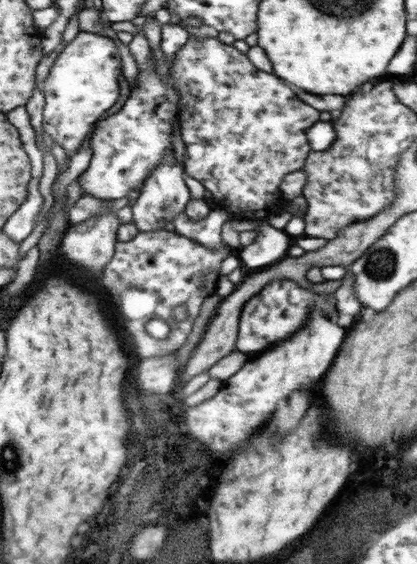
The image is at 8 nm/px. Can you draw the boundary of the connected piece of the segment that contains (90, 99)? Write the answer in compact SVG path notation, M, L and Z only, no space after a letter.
M81 31L56 59L44 82L46 106L43 129L65 150L73 151L73 154L81 151L93 125L119 103L121 73L123 57L117 43L104 35Z

